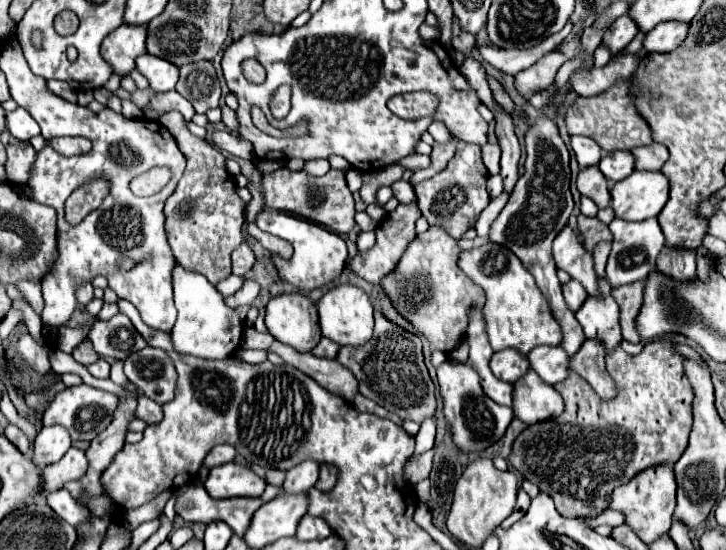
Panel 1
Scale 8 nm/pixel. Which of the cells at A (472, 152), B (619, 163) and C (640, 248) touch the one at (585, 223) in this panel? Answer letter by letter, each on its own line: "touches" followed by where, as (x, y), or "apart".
A: apart
B: apart
C: touches (610, 232)

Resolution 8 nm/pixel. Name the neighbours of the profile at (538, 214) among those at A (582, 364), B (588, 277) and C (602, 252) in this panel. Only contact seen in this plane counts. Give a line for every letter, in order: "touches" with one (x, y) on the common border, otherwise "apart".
A: touches (579, 348)
B: touches (552, 243)
C: apart

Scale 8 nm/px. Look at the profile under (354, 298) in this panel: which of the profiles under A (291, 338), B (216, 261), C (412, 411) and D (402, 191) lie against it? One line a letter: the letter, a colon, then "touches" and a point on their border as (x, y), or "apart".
A: touches (318, 320)
B: apart
C: touches (371, 334)
D: apart

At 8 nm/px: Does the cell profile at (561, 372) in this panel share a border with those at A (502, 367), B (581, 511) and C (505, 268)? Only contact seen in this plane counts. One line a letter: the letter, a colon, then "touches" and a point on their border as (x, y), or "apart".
A: touches (527, 361)
B: touches (562, 379)
C: touches (540, 345)

